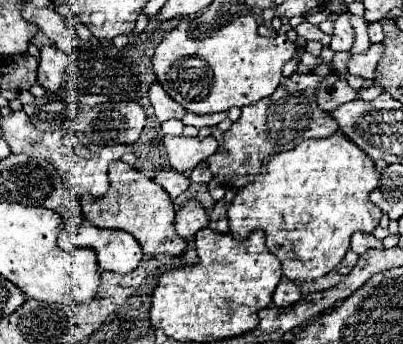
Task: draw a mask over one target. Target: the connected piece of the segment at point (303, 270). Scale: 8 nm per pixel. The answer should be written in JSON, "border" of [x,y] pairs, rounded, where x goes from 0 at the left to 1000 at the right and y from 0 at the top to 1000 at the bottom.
{"border":[[[849,381],[809,398],[809,404],[764,404],[734,422],[720,439],[700,439],[675,451],[645,491],[640,515],[620,538],[610,538],[586,578],[566,602],[571,677],[586,695],[610,689],[630,666],[650,666],[660,677],[660,712],[675,741],[685,741],[700,765],[700,788],[715,811],[734,823],[779,817],[819,794],[868,724],[868,689],[883,672],[923,677],[948,631],[948,613],[918,590],[913,567],[938,538],[938,509],[928,468],[888,433],[873,410],[849,398]]]}

